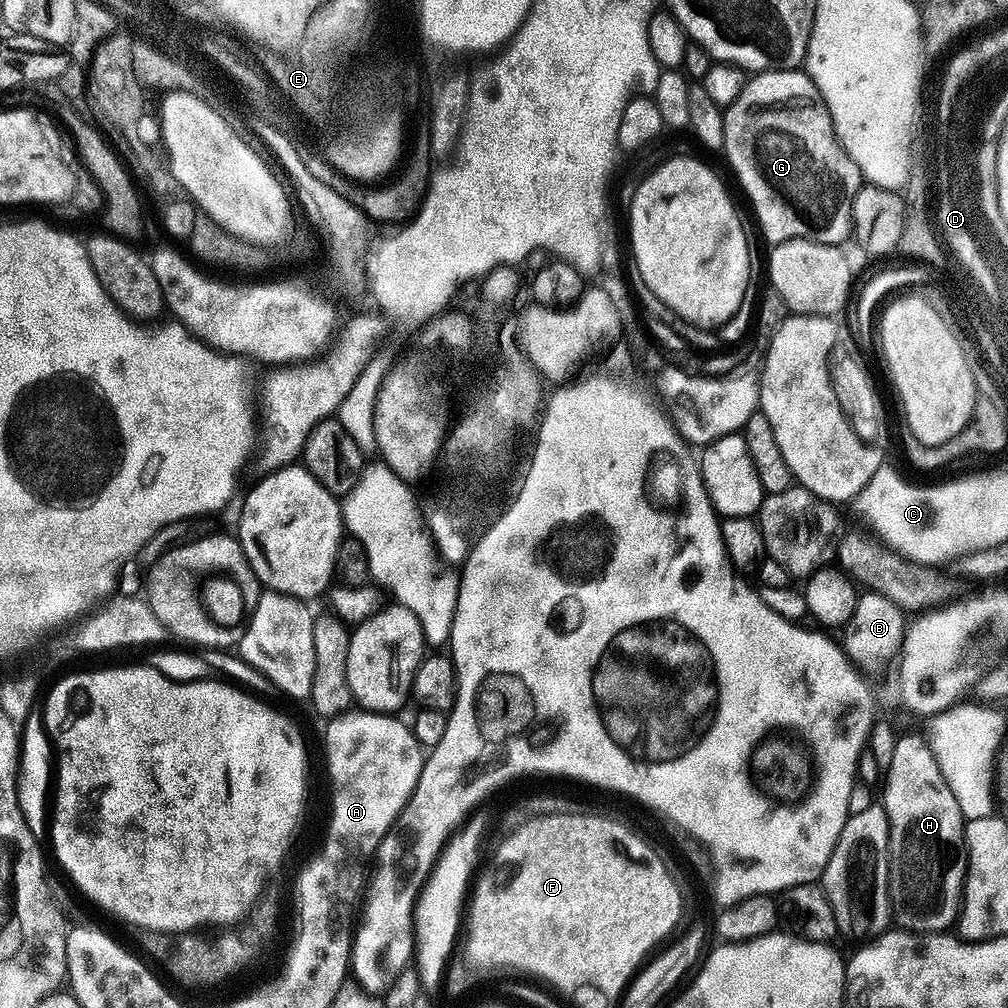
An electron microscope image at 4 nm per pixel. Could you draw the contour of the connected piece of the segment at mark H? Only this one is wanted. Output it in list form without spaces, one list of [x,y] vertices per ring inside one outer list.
[[[901,735],[894,746],[894,762],[886,769],[888,785],[884,788],[882,803],[888,815],[888,900],[892,903],[892,919],[900,930],[921,934],[940,934],[957,923],[964,899],[964,880],[968,877],[968,847],[964,845],[964,825],[966,823],[962,810],[958,806],[958,798],[950,794],[950,786],[946,786],[946,778],[942,778],[942,770],[938,770],[938,762],[928,749],[927,739],[920,736]]]

